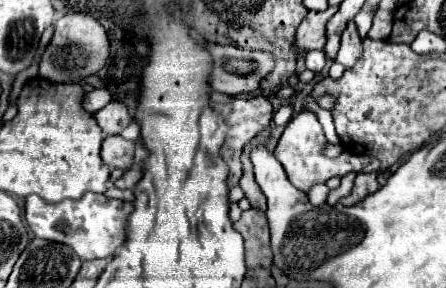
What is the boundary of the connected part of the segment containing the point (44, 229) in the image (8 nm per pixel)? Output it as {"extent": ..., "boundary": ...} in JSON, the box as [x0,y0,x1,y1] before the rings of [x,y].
{"extent":[25,193,133,261],"boundary":[[[87,193],[81,199],[65,199],[61,203],[45,203],[41,197],[27,197],[25,219],[31,231],[47,241],[57,241],[71,247],[81,261],[111,257],[123,243],[123,229],[133,205],[109,199],[99,193]]]}

